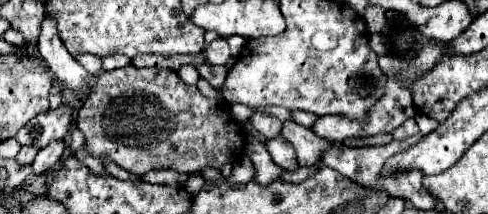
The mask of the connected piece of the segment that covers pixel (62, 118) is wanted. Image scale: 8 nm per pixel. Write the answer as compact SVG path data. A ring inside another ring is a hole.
M60 105L58 109L48 109L36 115L30 123L26 123L16 139L20 145L36 145L46 147L46 143L54 139L64 139L72 123L72 107Z

